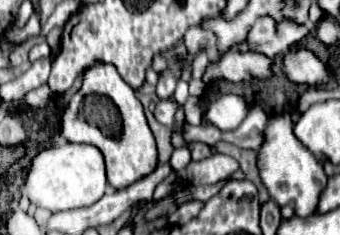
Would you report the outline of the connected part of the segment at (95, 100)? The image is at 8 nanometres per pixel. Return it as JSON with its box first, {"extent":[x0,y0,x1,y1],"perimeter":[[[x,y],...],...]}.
{"extent":[60,63,158,191],"perimeter":[[[96,63],[83,74],[81,89],[66,105],[62,115],[60,135],[74,143],[96,145],[104,153],[108,183],[118,191],[148,175],[158,165],[156,143],[144,107],[114,65]]]}

